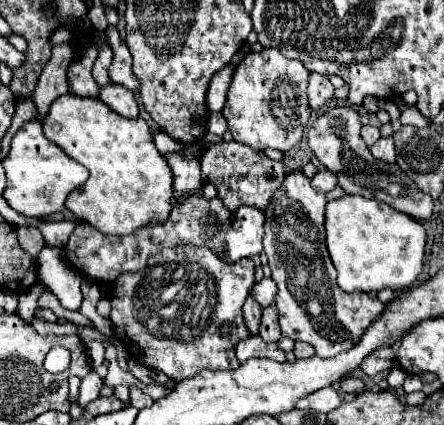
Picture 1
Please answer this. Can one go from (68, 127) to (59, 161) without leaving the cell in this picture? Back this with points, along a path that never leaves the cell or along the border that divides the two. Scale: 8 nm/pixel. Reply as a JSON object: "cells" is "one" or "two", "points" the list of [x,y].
{"cells":"two","points":[[42,121],[45,136],[51,142],[60,146],[73,160],[85,166],[89,171],[87,182],[79,189],[73,190],[67,200]]}

